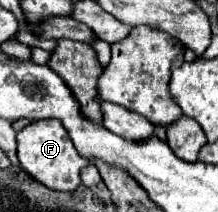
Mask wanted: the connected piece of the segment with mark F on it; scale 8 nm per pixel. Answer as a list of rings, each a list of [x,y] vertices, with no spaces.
[[[35,120],[29,126],[25,126],[21,132],[17,132],[17,156],[23,166],[23,170],[53,190],[71,192],[81,184],[79,172],[89,164],[85,156],[79,156],[79,152],[73,146],[73,140],[65,132],[65,126],[59,120]]]

